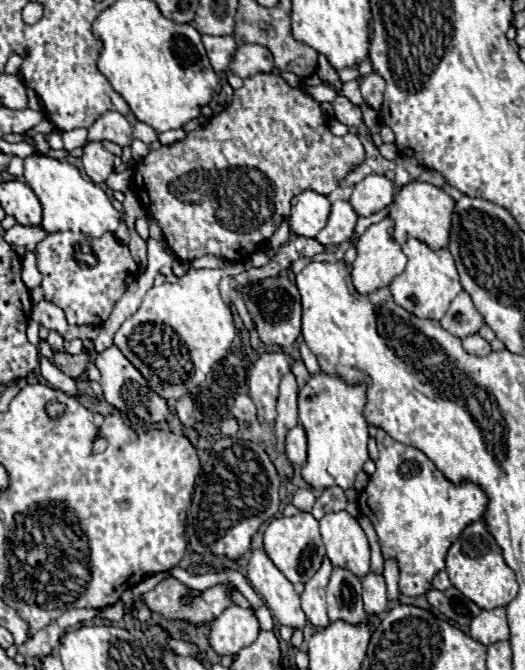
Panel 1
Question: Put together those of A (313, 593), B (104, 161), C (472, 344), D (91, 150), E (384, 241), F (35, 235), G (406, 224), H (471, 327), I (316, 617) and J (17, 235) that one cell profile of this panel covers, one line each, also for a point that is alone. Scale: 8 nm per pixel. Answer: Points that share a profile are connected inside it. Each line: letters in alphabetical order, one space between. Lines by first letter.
A I
B D
C
E
F J
G
H

